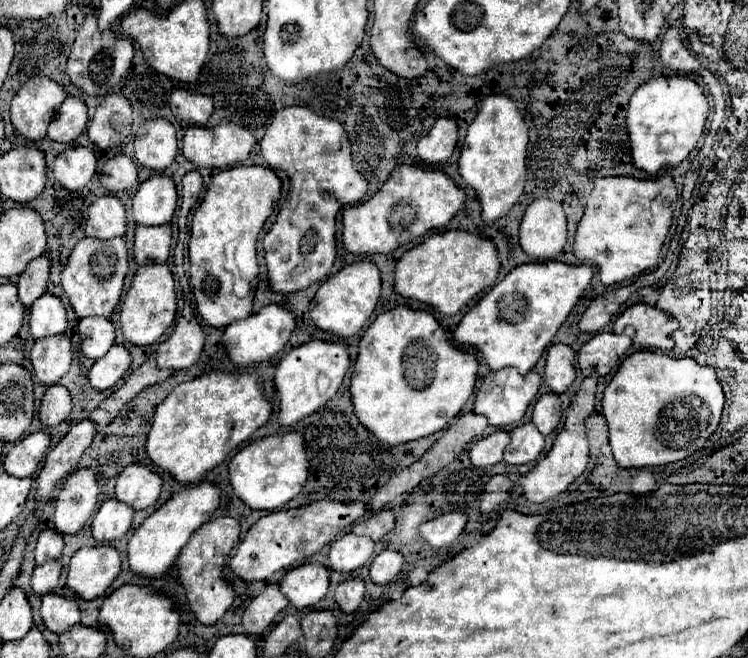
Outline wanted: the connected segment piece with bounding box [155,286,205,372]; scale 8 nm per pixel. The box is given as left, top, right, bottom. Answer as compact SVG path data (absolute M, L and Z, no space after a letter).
M185 286L185 298L187 298L185 306L171 336L165 342L161 342L155 350L157 368L167 368L171 372L177 372L193 366L199 360L199 354L205 344L205 334L193 314L187 286Z

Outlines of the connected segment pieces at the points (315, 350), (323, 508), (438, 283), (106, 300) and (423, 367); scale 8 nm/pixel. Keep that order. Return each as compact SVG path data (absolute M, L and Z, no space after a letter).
M307 342L299 348L293 348L287 356L281 358L275 372L275 396L279 402L277 420L281 426L291 426L307 416L311 416L317 408L321 408L327 400L331 400L345 374L349 370L349 354L347 348L339 342Z
M319 500L315 504L307 504L301 508L271 512L259 518L249 528L249 532L237 546L235 556L229 560L229 568L243 582L269 580L275 572L281 572L287 566L295 566L297 562L303 562L315 552L323 550L323 546L335 540L345 530L345 526L351 526L363 516L365 516L363 502L341 504L341 502L331 502L331 500Z
M447 230L433 234L399 258L393 288L399 296L429 304L435 312L449 318L461 312L479 292L491 288L497 280L497 272L499 258L489 240L461 230Z
M83 238L79 240L79 244L73 248L69 262L61 274L61 288L65 296L69 298L71 308L79 320L87 316L111 318L115 306L121 300L127 266L129 264L127 264L125 238L113 238L113 240Z
M407 306L387 310L375 318L359 342L359 354L351 374L351 400L355 416L369 432L373 432L385 444L397 446L411 440L419 440L443 430L463 408L475 388L477 358L461 352L445 338L443 328L433 314L423 310L411 310Z

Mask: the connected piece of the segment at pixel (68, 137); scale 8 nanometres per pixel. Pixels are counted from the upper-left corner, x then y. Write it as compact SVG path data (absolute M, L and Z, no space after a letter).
M67 96L55 116L55 120L49 124L47 136L61 144L71 144L77 140L83 130L87 128L87 106L77 96Z

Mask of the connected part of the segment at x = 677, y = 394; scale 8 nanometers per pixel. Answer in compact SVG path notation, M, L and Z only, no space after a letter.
M659 352L627 356L607 384L601 402L617 466L645 468L685 460L703 448L719 426L723 402L723 390L711 366L699 366L693 358L669 358Z

